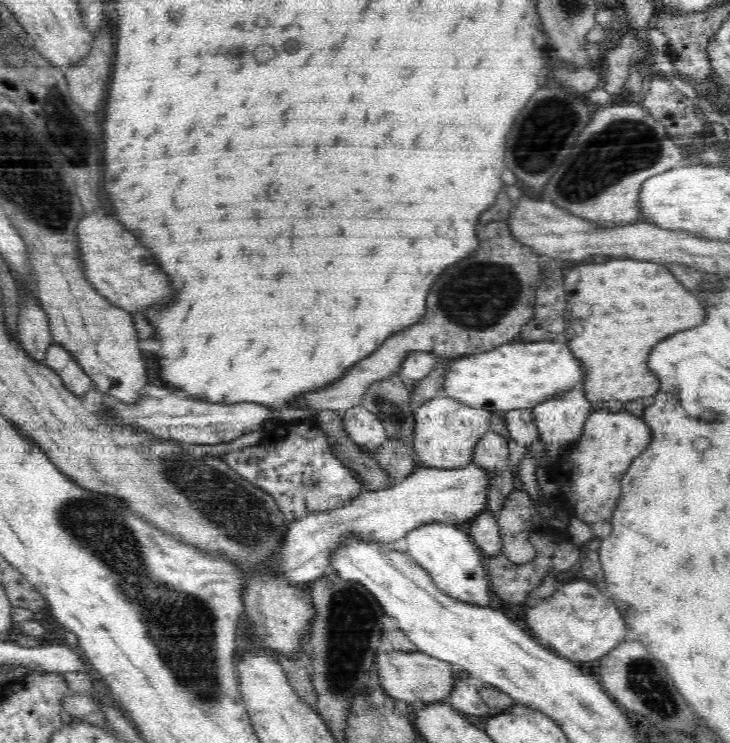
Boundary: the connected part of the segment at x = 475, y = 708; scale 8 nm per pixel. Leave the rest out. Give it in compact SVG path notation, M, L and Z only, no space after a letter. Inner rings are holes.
M466 673L457 678L453 689L450 691L449 696L445 698L445 701L450 703L454 710L466 715L484 716L488 709L479 692L470 683L470 676Z

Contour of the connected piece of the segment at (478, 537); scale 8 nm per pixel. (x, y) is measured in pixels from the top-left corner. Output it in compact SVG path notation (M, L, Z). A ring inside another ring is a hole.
M488 510L474 516L473 523L470 523L469 536L487 557L497 555L503 550L497 516Z

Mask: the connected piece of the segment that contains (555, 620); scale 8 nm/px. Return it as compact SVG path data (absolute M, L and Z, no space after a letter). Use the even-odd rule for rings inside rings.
M584 578L564 583L548 599L529 606L526 622L540 644L572 662L601 659L626 640L626 624L620 618L616 605L610 604L601 587Z

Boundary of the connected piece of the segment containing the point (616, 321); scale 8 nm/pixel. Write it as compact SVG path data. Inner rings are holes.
M626 257L602 264L582 264L563 276L563 284L568 304L566 344L586 370L581 390L590 402L620 400L626 403L658 392L658 378L654 378L646 366L652 346L704 320L700 302L678 284L668 270L654 262ZM576 304L588 304L590 318L572 318L570 308Z

